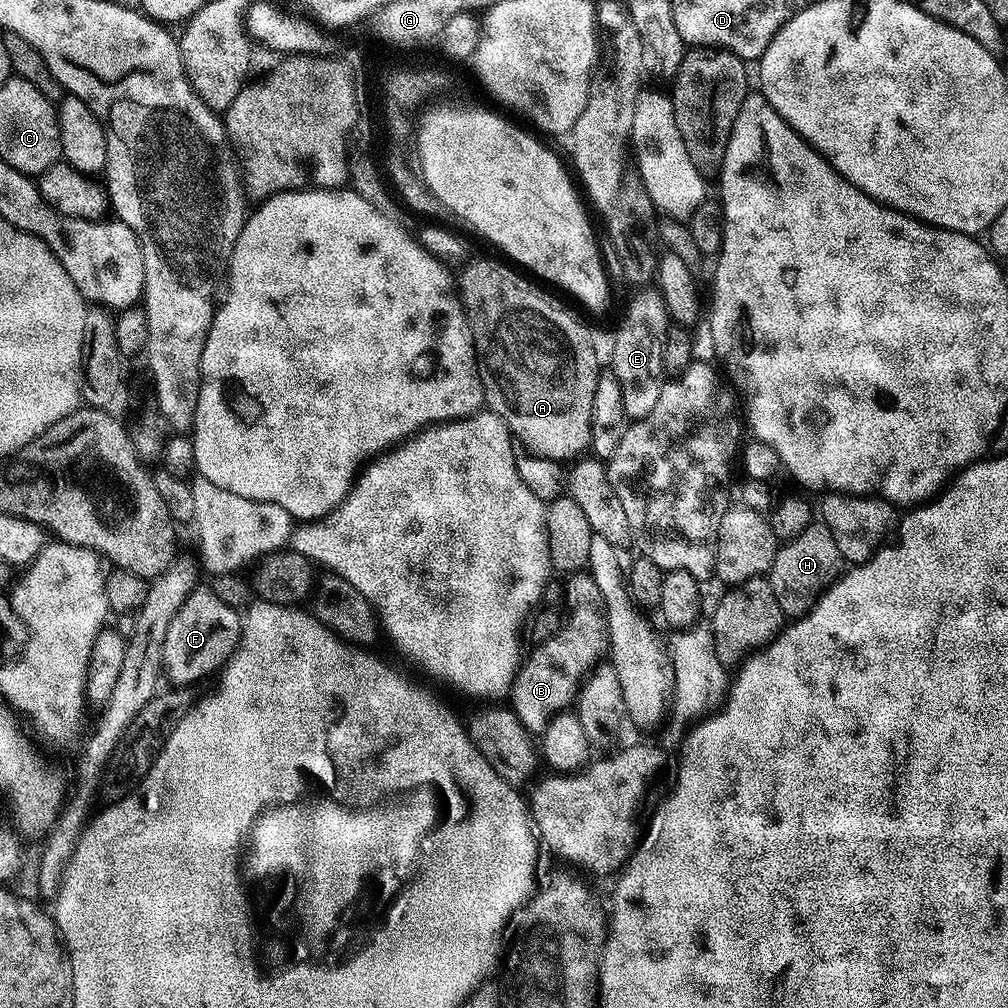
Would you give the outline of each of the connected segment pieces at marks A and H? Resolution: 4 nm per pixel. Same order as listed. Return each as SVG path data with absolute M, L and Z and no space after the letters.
M476 260L473 264L465 263L459 269L460 276L458 272L458 295L472 330L476 370L485 405L503 419L515 441L519 445L521 443L529 455L559 462L566 462L572 457L575 459L589 449L592 441L594 391L602 371L596 348L587 330L580 325L579 318L570 309L544 296L539 283L533 282L515 267L504 264L496 260Z
M813 522L806 526L806 530L802 530L802 534L793 540L783 541L777 547L776 557L766 579L785 617L799 618L808 615L808 611L820 601L820 595L840 579L845 564L846 561L834 543L834 534L830 534L823 522Z

